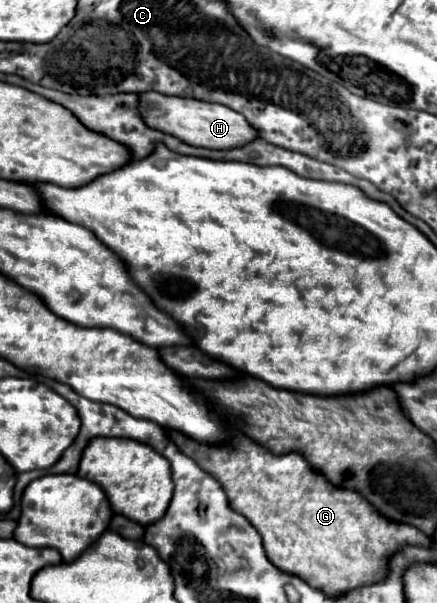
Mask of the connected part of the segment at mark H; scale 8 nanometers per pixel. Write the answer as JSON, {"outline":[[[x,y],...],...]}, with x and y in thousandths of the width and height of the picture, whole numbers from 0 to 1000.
{"outline":[[[325,154],[325,194],[334,204],[362,217],[375,217],[384,224],[398,224],[403,231],[444,240],[444,244],[471,244],[471,247],[545,247],[581,231],[590,231],[590,217],[563,201],[558,191],[540,187],[535,181],[517,174],[449,167],[435,161],[384,161],[371,154]]]}

